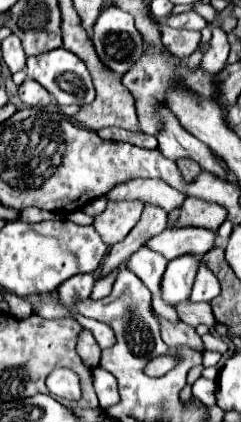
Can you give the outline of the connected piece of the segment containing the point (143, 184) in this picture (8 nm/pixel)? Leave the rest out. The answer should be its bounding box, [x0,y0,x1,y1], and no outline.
[106,179,184,213]

